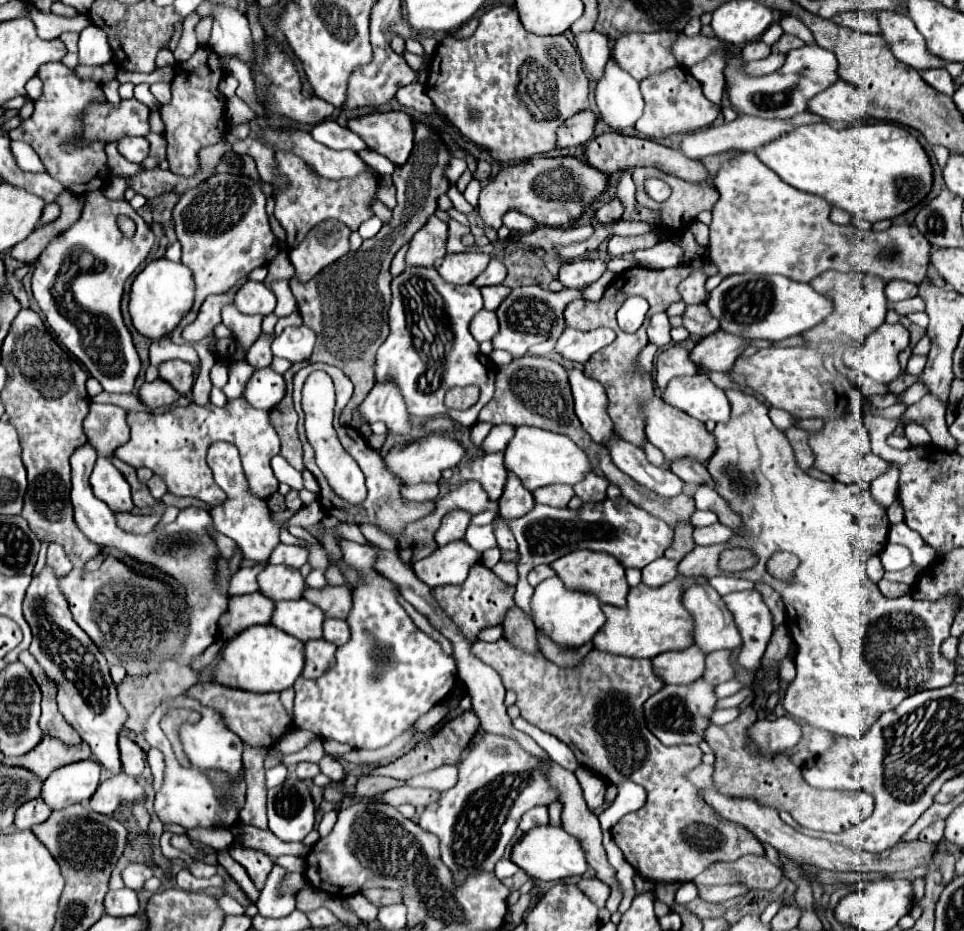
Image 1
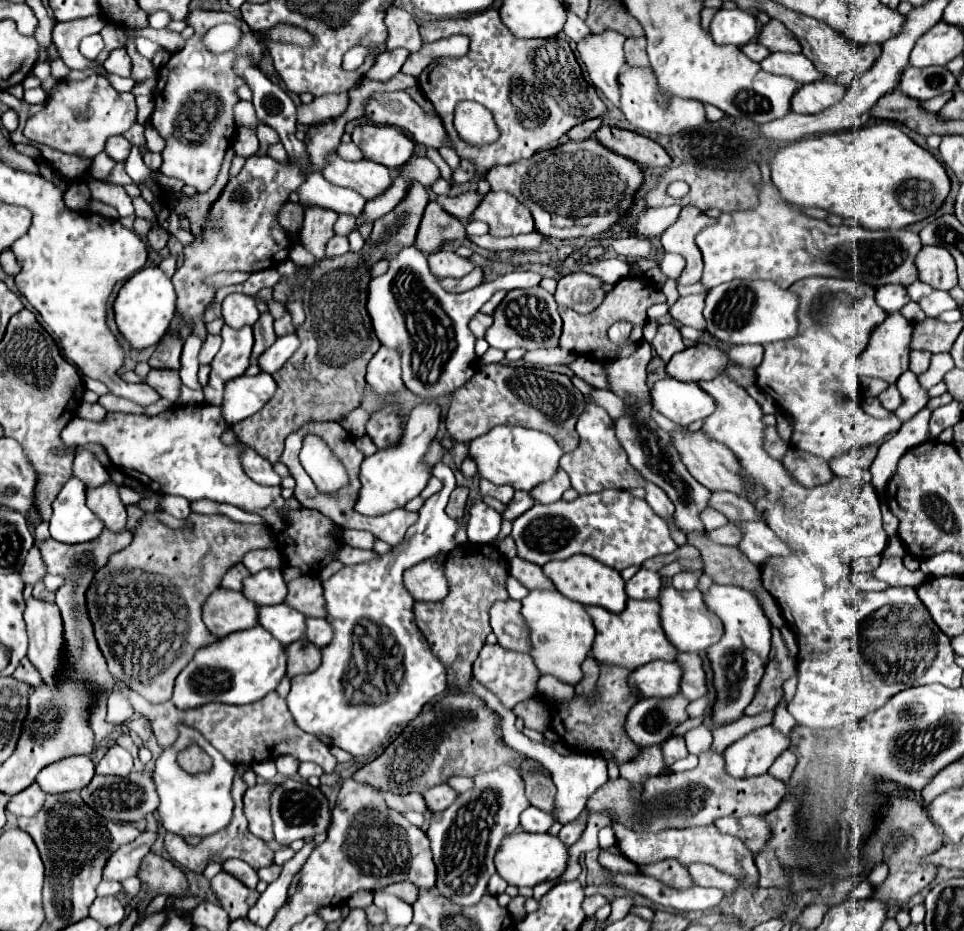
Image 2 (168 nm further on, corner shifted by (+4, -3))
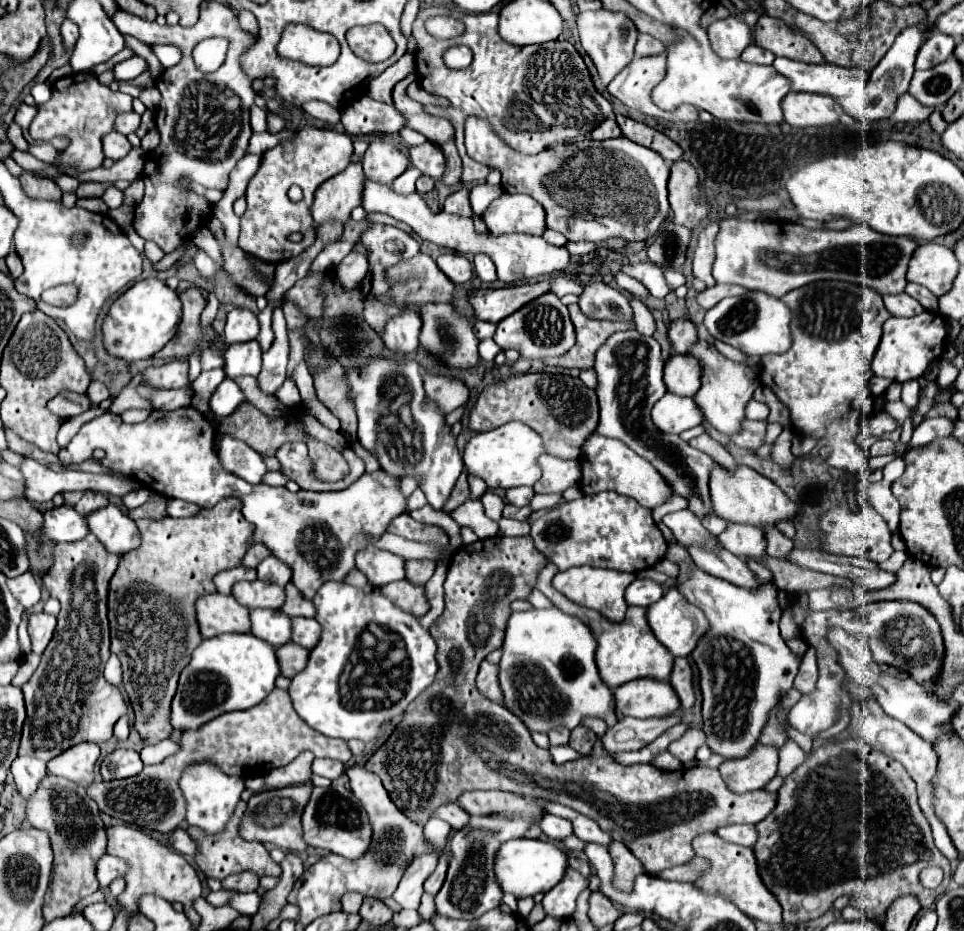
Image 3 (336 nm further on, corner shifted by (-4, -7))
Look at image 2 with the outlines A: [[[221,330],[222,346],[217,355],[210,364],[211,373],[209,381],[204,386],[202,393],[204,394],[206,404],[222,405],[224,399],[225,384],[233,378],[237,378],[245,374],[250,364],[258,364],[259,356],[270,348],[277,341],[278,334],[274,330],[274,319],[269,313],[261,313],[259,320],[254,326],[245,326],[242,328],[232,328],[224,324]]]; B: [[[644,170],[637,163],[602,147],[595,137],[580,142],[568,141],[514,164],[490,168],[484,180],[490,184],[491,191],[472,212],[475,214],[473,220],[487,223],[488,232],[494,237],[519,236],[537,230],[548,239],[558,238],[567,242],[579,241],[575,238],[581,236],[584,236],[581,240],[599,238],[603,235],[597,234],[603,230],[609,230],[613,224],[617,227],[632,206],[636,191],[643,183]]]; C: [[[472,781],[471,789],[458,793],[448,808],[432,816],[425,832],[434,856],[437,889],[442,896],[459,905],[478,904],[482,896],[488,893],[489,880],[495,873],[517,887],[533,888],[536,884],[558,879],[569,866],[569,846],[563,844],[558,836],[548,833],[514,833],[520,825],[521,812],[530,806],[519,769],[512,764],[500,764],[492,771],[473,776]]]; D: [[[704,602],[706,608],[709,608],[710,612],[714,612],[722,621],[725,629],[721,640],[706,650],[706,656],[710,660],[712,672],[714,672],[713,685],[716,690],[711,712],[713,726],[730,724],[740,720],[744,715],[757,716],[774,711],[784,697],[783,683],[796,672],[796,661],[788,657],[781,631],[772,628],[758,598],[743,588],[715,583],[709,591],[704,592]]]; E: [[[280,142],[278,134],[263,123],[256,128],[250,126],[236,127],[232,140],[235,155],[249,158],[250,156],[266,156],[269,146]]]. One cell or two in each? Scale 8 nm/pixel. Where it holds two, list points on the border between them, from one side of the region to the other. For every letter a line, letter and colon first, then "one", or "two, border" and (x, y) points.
A: two, border (252, 327), (253, 345), (249, 355), (250, 363)
B: two, border (491, 191), (507, 191), (518, 199), (532, 217), (535, 229)
C: two, border (513, 833), (509, 834), (500, 843), (494, 855), (493, 863), (496, 872)
D: two, border (772, 628), (765, 671), (752, 699), (744, 708), (744, 714)
E: two, border (256, 128), (255, 131), (259, 145), (254, 155)

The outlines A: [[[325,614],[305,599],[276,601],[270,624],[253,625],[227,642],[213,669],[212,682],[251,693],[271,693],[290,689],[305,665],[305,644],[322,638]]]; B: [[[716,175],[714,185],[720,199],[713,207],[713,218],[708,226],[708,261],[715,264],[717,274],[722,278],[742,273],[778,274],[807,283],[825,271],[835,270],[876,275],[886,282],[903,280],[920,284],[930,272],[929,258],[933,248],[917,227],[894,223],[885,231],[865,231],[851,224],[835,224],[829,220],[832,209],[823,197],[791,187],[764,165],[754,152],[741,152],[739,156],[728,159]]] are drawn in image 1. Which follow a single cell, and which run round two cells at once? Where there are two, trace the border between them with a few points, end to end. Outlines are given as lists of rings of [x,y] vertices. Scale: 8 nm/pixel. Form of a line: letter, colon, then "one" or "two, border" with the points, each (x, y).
A: two, border (270, 624), (287, 633), (303, 642)
B: one

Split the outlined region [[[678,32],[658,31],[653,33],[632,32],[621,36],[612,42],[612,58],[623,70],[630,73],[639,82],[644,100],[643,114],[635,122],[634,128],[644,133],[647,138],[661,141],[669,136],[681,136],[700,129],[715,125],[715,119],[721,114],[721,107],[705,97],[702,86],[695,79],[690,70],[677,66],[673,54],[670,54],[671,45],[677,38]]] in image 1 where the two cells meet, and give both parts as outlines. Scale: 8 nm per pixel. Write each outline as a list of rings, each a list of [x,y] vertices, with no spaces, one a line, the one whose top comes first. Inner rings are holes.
[[[670,31],[627,33],[612,42],[611,56],[623,70],[630,73],[637,82],[641,82],[647,77],[656,76],[677,66],[673,54],[670,54],[671,45],[677,38],[677,34],[678,32]]]
[[[680,66],[667,69],[664,73],[645,78],[639,82],[644,100],[643,114],[635,122],[634,128],[647,138],[661,141],[669,136],[681,136],[715,125],[721,114],[721,107],[705,97],[702,86],[690,70]]]

